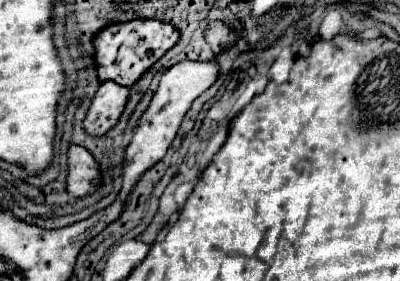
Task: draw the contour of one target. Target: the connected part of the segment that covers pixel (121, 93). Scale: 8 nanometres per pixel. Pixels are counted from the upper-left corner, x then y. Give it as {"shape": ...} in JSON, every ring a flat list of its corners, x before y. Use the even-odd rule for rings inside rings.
{"shape":[[115,81,101,83,87,113,85,131,91,135,105,135,109,129,113,129,129,101,129,93,129,87,117,85]]}

